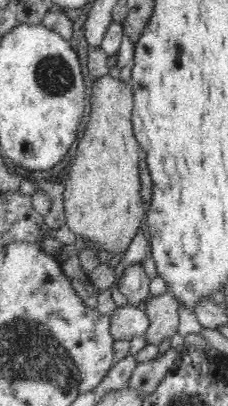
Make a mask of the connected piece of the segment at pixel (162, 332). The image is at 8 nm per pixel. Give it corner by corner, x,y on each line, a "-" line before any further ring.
169,292
150,296
140,305
150,322
145,334
147,343
159,346
165,338
175,336
179,326
178,306
176,297

